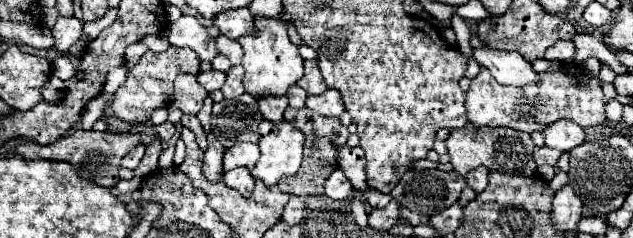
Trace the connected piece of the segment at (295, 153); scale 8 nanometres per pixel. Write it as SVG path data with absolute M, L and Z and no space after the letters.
M262 121L258 131L260 131L260 143L258 143L260 159L252 169L252 177L272 187L282 177L298 173L304 149L302 131L288 121L282 121L280 125Z

